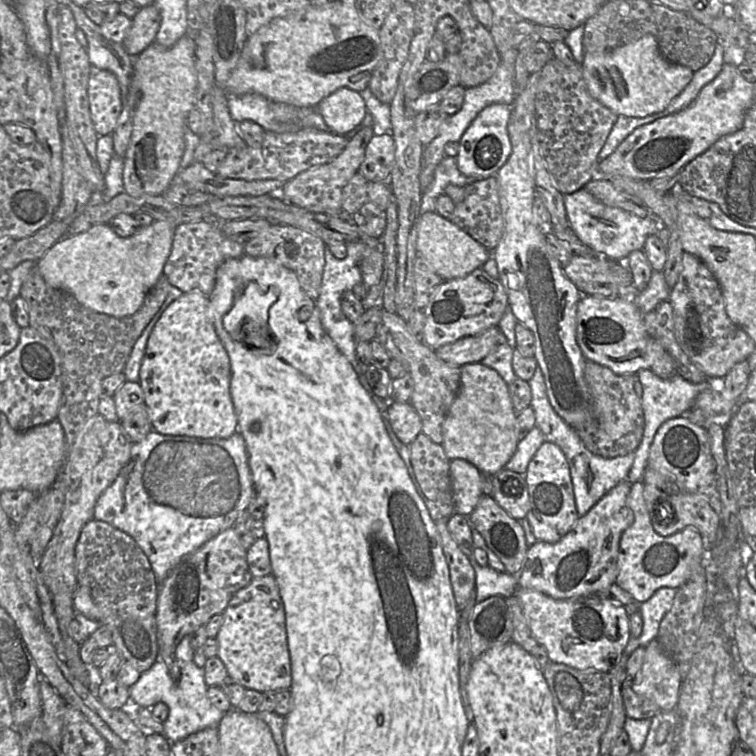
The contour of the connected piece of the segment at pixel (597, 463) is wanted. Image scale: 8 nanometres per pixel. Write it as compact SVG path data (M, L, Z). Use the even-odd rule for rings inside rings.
M537 367L528 381L531 389L531 403L535 414L535 426L538 427L546 442L559 446L565 454L571 473L578 515L584 516L612 488L627 479L634 461L634 452L613 458L605 458L592 453L582 442L576 430L569 426L553 409L546 391L544 376Z

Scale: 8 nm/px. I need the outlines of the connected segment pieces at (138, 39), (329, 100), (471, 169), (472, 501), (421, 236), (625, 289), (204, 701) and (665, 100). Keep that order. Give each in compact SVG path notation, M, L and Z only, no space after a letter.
M154 3L143 8L132 18L132 25L123 40L123 46L131 57L136 57L156 42L161 15Z
M342 87L324 98L317 111L332 133L346 135L361 124L368 110L358 91Z
M491 104L478 114L459 141L456 163L463 175L476 180L486 179L504 165L512 150L508 133L510 116L511 107L506 104Z
M463 459L450 461L450 479L455 512L470 515L482 497L482 473Z
M436 211L419 215L417 219L416 250L418 256L424 258L444 281L464 277L476 268L481 268L492 257L492 251L476 242Z
M603 253L594 257L574 254L562 270L578 290L588 296L634 301L638 293L626 261L609 258Z
M187 635L183 637L183 639L177 644L174 651L176 661L181 670L181 677L178 681L175 681L171 678L165 663L161 660L158 654L158 659L154 662L150 669L141 673L138 680L129 687L131 700L141 707L151 708L157 702L163 702L168 706L168 716L163 722L163 734L172 743L183 740L189 735L207 727L218 726L219 722L224 716L224 712L217 709L207 697L208 685L205 682L204 670L194 663L193 653L194 649L191 647L189 642L189 635Z
M651 34L604 54L585 53L580 63L590 94L617 115L645 117L664 110L691 81L693 71L667 61Z

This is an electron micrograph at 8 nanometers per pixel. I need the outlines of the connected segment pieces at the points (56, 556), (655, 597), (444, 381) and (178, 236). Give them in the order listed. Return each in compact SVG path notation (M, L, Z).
M97 414L84 425L78 434L75 443L67 454L57 480L51 486L61 489L64 494L64 505L50 541L41 556L38 569L40 579L51 595L55 615L60 627L67 628L74 618L74 594L78 585L75 569L75 547L81 530L88 521L94 519L94 509L100 495L114 482L120 471L131 459L132 446L133 442L121 426L120 420L109 422L100 414Z
M661 587L647 601L641 603L639 610L643 620L642 632L638 638L629 639L622 654L630 656L638 647L645 647L656 639L660 622L670 610L676 592L677 588Z
M382 309L374 339L384 347L391 359L398 360L406 366L413 380L413 392L409 403L420 417L421 432L434 443L442 444L442 424L460 389L461 368L439 359L433 349L412 335L407 323L396 313Z
M215 220L182 223L175 227L171 252L163 268L170 285L183 293L200 292L209 296L214 289L216 272L225 261L241 257L244 242L225 236Z

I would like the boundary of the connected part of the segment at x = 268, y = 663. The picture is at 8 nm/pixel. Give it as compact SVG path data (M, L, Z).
M273 574L252 578L248 585L239 589L231 597L222 615L223 622L215 639L218 642L217 656L225 665L228 675L245 689L253 689L259 692L275 692L280 689L291 688L292 667L287 642L285 607Z

